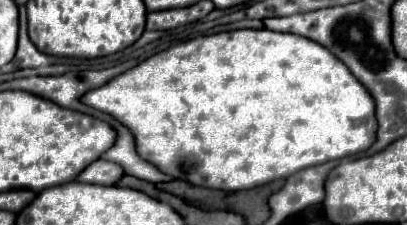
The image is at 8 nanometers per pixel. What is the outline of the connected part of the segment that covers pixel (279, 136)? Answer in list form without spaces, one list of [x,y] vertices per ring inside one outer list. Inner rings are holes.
[[[268,28],[232,30],[232,32],[212,34],[212,36],[198,36],[194,40],[182,42],[178,46],[172,46],[164,52],[154,54],[152,58],[144,60],[142,64],[116,76],[108,84],[86,92],[82,96],[82,102],[96,110],[112,114],[118,122],[128,126],[136,138],[138,154],[144,160],[152,162],[158,170],[162,170],[178,180],[188,180],[194,186],[216,188],[216,190],[226,190],[226,192],[256,188],[256,186],[268,184],[272,180],[288,178],[302,168],[364,152],[370,148],[370,144],[374,144],[374,128],[378,128],[378,124],[374,124],[374,100],[370,100],[370,94],[366,92],[366,88],[362,88],[362,84],[358,84],[358,80],[354,80],[354,74],[344,64],[340,64],[340,60],[332,52],[326,52],[326,48],[322,48],[322,44],[314,44],[314,40],[306,40],[304,36],[272,32]]]

